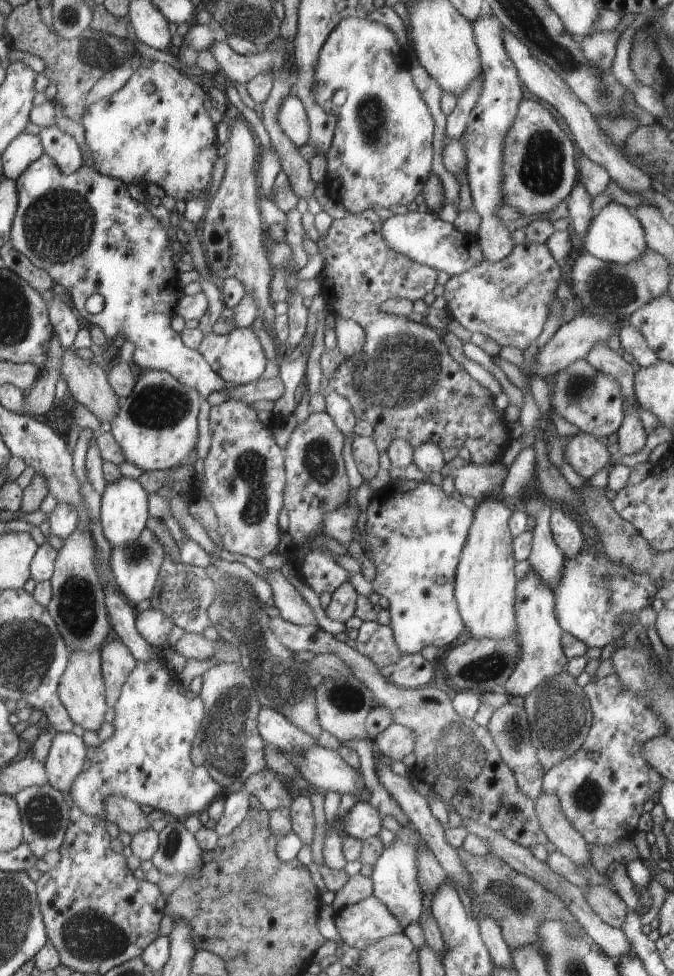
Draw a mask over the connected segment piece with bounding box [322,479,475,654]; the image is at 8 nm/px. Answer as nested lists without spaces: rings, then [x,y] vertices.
[[[394,480],[377,490],[366,508],[366,528],[359,532],[357,522],[359,508],[342,506],[334,512],[326,512],[322,520],[324,534],[349,547],[354,540],[366,542],[370,547],[370,561],[376,567],[374,593],[388,598],[390,602],[390,628],[394,634],[396,646],[404,654],[417,654],[426,646],[440,649],[453,641],[461,640],[466,633],[464,622],[459,614],[455,598],[455,572],[460,561],[460,554],[466,545],[470,528],[474,522],[474,511],[463,502],[446,494],[440,485]]]

